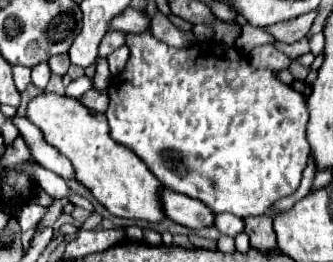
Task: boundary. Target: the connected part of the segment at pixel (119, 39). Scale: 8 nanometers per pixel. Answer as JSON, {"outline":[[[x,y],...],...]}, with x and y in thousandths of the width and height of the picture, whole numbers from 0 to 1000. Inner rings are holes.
{"outline":[[[330,118],[306,149],[306,164],[300,164],[300,218],[324,218],[342,187],[366,179],[372,164],[378,164],[378,126],[366,126],[366,118]]]}

